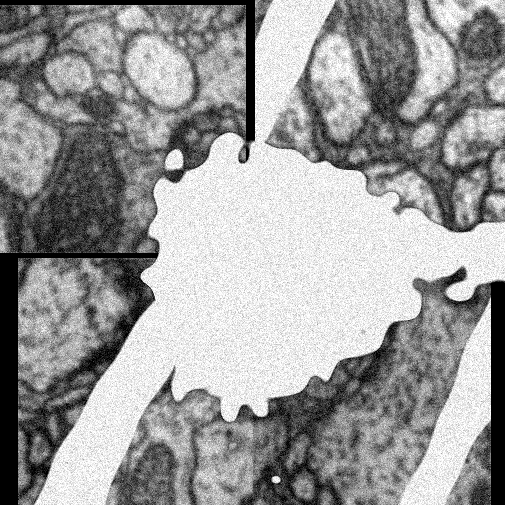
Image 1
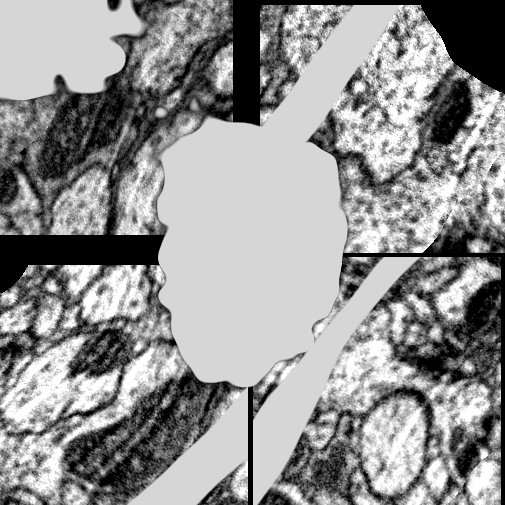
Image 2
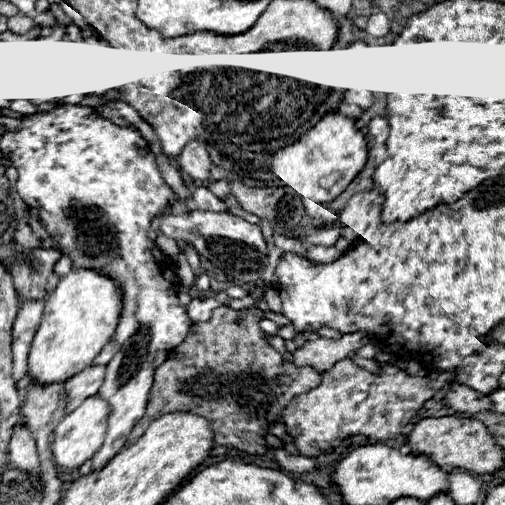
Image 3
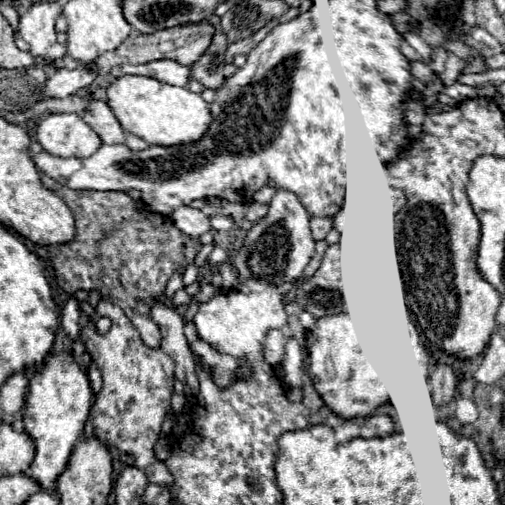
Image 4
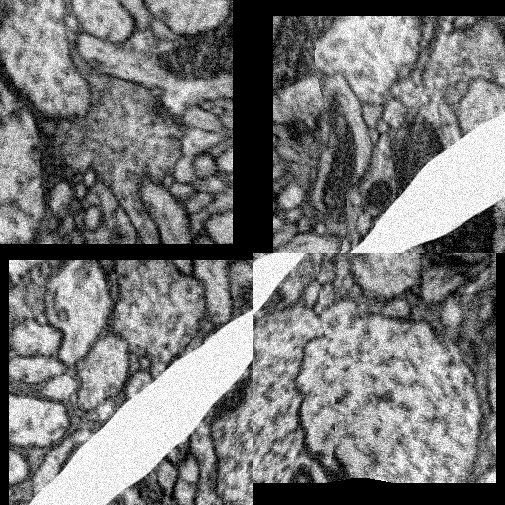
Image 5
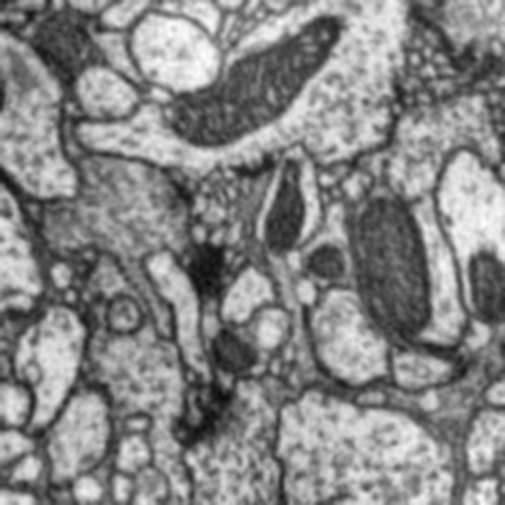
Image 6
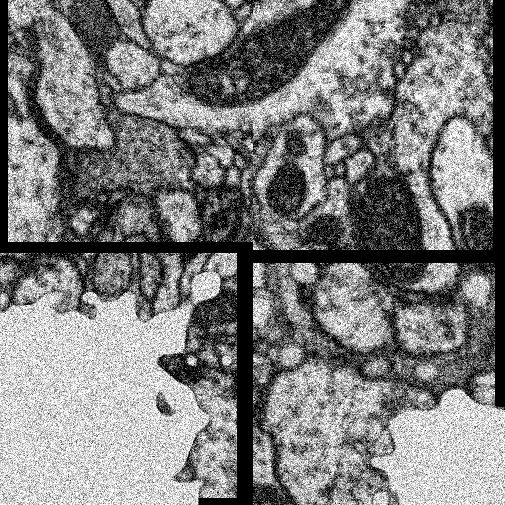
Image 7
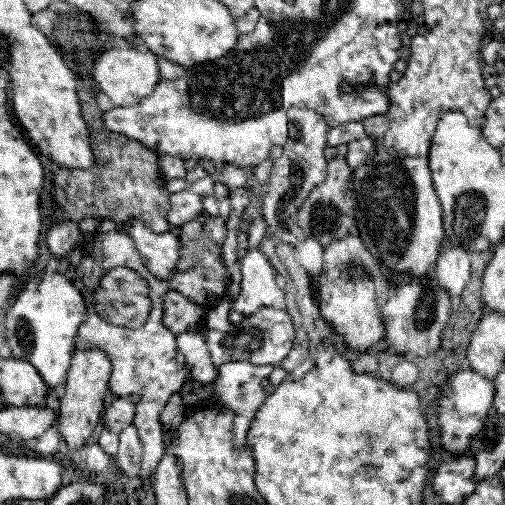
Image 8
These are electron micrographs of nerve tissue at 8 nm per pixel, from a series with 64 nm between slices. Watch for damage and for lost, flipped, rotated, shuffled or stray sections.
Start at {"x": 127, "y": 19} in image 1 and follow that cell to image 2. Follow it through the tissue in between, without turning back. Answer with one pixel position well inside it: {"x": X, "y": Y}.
{"x": 367, "y": 501}

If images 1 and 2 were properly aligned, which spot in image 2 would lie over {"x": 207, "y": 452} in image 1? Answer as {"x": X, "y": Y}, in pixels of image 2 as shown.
{"x": 55, "y": 413}

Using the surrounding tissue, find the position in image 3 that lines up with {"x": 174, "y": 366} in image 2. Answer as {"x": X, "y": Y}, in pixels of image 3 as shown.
{"x": 315, "y": 25}

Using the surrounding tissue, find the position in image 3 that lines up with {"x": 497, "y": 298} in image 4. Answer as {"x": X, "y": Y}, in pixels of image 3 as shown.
{"x": 274, "y": 2}

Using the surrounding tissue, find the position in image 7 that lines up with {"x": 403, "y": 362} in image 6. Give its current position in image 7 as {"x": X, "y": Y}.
{"x": 404, "y": 327}

